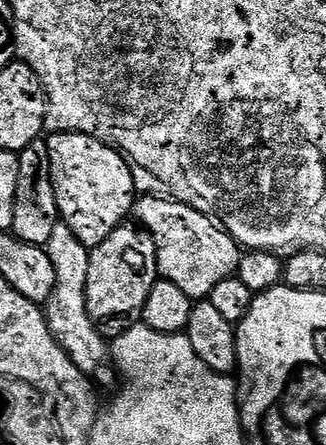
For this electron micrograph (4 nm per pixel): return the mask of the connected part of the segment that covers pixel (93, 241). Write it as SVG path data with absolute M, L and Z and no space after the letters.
M55 132L50 136L52 138L48 137L46 143L59 217L74 232L77 240L81 240L83 246L100 246L118 226L128 221L134 211L137 193L135 178L131 175L132 167L115 147L98 142L88 134Z

